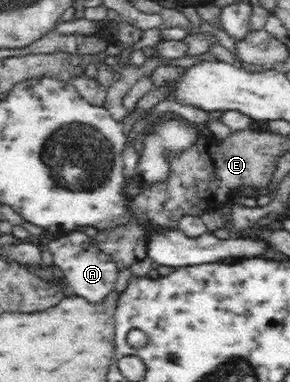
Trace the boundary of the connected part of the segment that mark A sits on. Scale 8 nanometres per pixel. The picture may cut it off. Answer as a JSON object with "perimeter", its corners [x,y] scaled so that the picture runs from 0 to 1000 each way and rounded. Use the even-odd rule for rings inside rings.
{"perimeter":[[[259,602],[234,607],[231,615],[221,613],[203,626],[183,626],[169,631],[162,652],[179,665],[186,691],[217,709],[221,738],[255,772],[321,796],[338,796],[397,759],[397,738],[410,720],[400,688],[379,668],[355,662],[324,641],[293,605]]]}

